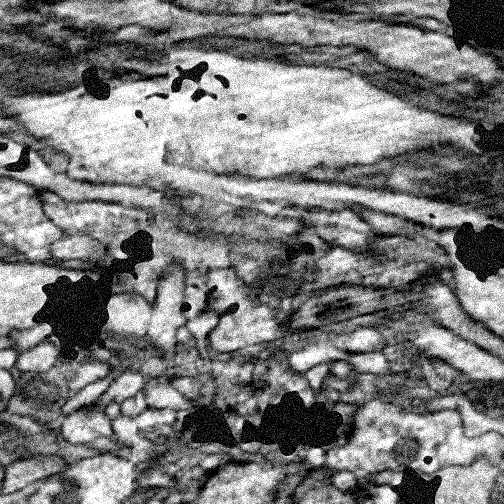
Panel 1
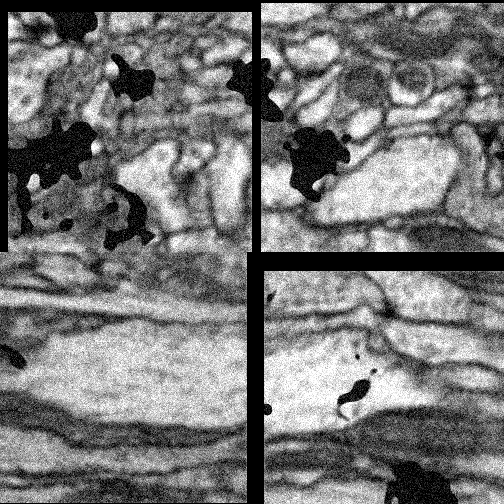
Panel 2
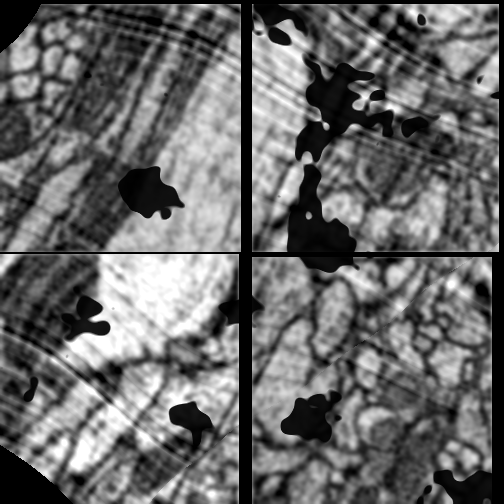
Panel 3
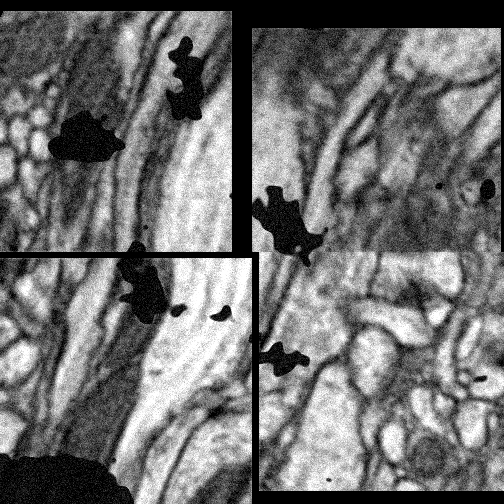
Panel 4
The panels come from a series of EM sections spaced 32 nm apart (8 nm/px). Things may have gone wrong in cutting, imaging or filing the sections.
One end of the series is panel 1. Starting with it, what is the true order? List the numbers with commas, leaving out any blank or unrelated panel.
1, 2, 4, 3

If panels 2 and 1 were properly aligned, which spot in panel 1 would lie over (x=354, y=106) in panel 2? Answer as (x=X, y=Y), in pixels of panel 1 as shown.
(x=50, y=373)

